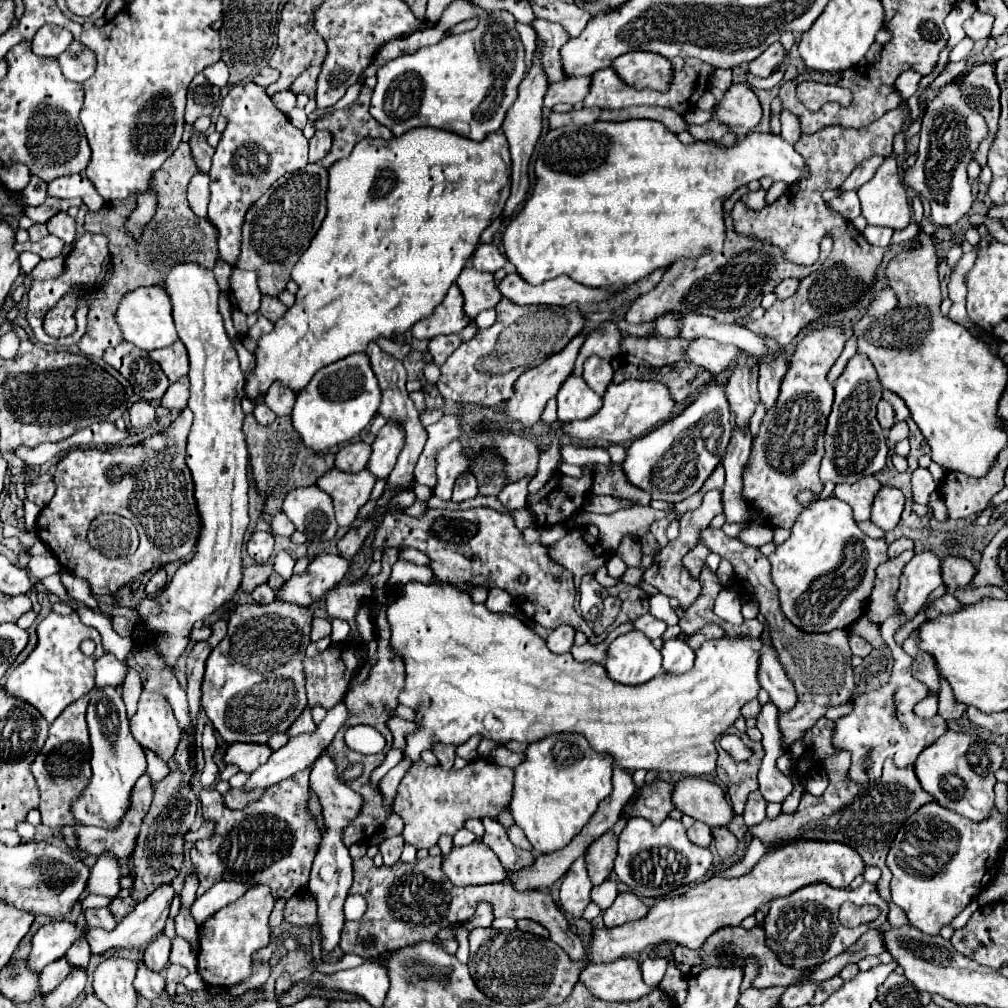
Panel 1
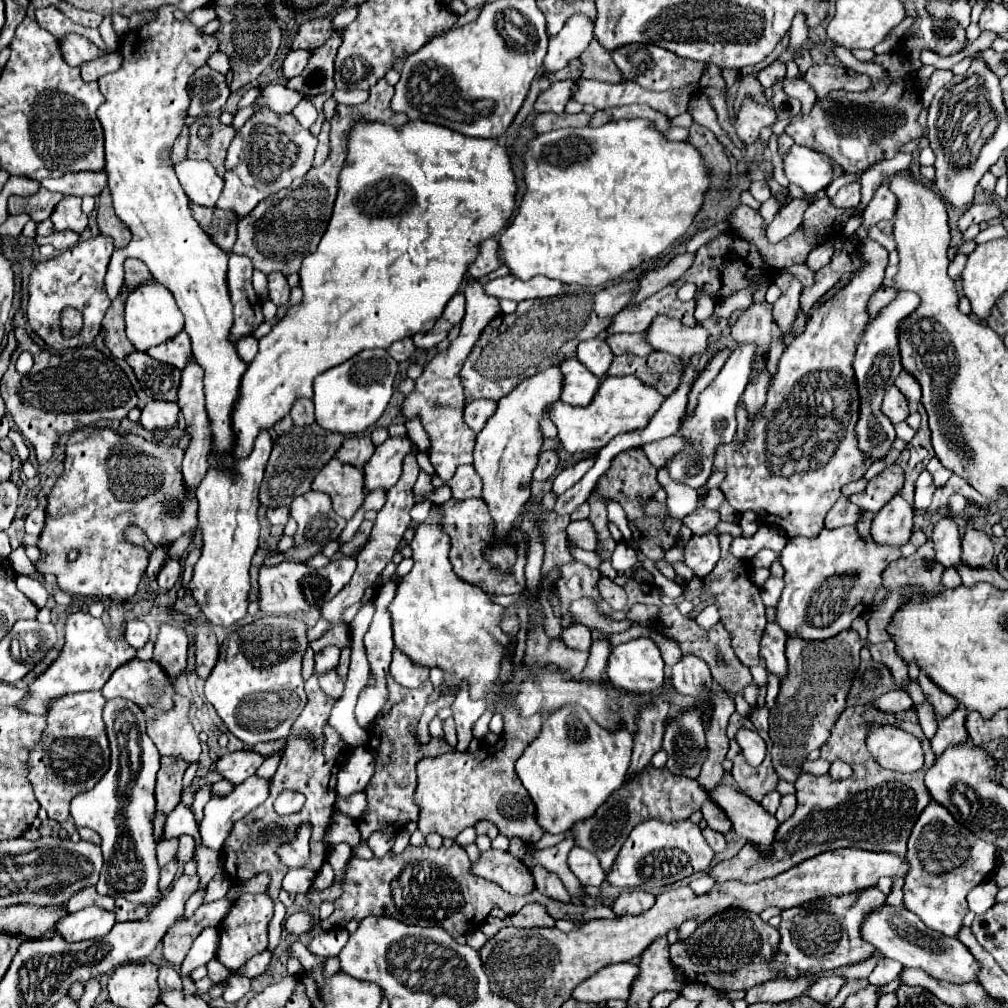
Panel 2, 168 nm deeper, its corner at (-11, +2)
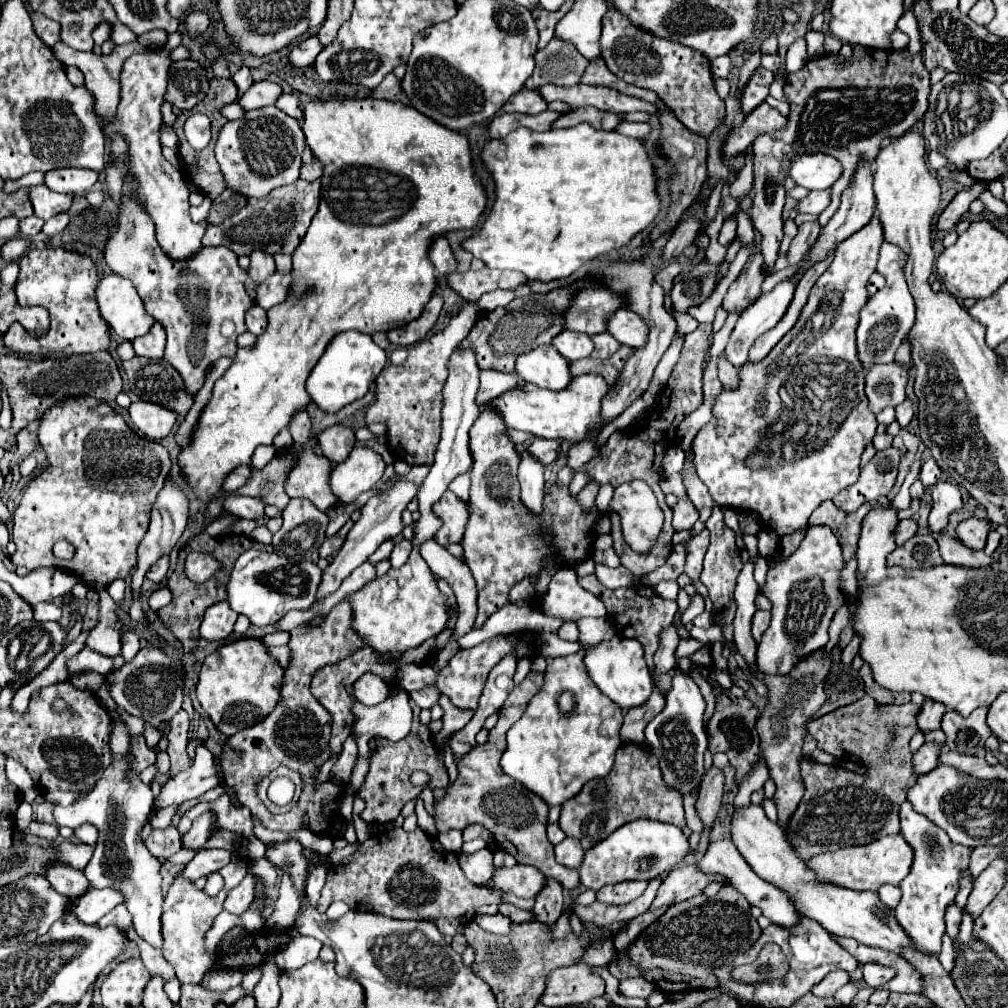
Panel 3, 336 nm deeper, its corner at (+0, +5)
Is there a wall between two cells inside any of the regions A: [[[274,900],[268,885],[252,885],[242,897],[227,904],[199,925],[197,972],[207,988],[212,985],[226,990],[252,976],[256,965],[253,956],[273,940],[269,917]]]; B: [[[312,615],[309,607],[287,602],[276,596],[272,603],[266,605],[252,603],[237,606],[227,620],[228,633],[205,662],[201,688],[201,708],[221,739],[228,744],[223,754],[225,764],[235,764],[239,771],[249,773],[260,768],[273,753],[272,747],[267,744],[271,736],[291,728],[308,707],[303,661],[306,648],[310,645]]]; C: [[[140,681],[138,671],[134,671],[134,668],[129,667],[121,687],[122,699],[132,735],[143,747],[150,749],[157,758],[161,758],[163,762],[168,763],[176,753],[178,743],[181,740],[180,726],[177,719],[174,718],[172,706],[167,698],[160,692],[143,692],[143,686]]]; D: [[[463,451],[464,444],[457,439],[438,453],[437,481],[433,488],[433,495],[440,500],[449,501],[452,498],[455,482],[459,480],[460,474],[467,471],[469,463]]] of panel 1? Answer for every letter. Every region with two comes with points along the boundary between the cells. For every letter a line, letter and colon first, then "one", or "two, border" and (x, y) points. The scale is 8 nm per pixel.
A: one
B: two, border (266, 743), (232, 742), (228, 745)
C: two, border (143, 692), (137, 701), (136, 711), (128, 720)
D: one

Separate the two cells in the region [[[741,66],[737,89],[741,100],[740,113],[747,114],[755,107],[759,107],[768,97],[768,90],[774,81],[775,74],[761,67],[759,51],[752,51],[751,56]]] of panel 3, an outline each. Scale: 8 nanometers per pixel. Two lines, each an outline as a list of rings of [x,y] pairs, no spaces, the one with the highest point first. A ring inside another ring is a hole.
[[[752,51],[751,56],[741,66],[740,81],[737,84],[738,93],[743,92],[744,86],[750,80],[752,73],[761,66],[761,53],[759,51]]]
[[[761,66],[752,73],[750,80],[744,86],[743,92],[739,93],[741,100],[740,113],[750,113],[764,102],[769,95],[768,90],[774,81],[774,77],[775,74],[772,71]]]

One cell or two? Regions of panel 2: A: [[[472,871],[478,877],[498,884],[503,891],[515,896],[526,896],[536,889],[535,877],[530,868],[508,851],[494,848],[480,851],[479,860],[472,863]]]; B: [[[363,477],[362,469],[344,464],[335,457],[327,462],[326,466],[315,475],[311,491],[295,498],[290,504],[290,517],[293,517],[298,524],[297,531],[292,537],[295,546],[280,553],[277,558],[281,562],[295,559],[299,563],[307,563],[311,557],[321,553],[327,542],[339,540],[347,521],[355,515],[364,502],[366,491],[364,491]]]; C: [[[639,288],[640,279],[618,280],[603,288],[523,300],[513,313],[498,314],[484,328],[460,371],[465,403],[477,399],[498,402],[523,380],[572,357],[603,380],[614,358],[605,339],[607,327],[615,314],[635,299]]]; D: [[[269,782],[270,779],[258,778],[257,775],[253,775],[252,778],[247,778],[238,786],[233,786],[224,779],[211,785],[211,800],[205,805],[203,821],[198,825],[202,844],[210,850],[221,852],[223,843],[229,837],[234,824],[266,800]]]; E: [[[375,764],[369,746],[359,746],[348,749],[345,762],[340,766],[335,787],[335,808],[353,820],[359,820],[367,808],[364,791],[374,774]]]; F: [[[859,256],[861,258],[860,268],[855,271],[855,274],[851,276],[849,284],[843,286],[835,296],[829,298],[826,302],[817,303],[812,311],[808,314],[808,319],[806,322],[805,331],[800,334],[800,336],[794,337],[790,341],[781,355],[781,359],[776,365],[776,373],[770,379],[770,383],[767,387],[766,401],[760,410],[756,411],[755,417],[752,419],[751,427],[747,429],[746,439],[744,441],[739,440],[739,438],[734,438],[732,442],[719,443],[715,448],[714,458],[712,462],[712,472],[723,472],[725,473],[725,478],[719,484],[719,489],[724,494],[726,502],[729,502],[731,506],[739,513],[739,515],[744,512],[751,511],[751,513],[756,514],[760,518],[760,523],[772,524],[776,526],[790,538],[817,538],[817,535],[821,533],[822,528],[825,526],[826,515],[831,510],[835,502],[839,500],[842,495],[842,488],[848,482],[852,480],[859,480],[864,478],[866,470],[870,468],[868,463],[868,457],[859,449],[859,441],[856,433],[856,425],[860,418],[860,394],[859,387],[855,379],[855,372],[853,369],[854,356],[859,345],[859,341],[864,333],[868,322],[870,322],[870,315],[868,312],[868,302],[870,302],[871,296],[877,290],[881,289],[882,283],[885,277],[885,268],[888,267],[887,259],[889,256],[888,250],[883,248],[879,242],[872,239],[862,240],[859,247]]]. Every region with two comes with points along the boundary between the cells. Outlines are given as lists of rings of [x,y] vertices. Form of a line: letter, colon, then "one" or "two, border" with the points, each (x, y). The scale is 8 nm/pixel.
A: one
B: two, border (311, 491), (319, 490), (324, 492), (330, 498), (332, 509), (346, 521)
C: two, border (604, 338), (597, 336), (582, 341), (576, 347), (576, 356)
D: two, border (235, 786), (226, 795), (211, 797)
E: two, border (363, 792), (359, 791), (336, 800)
F: one

